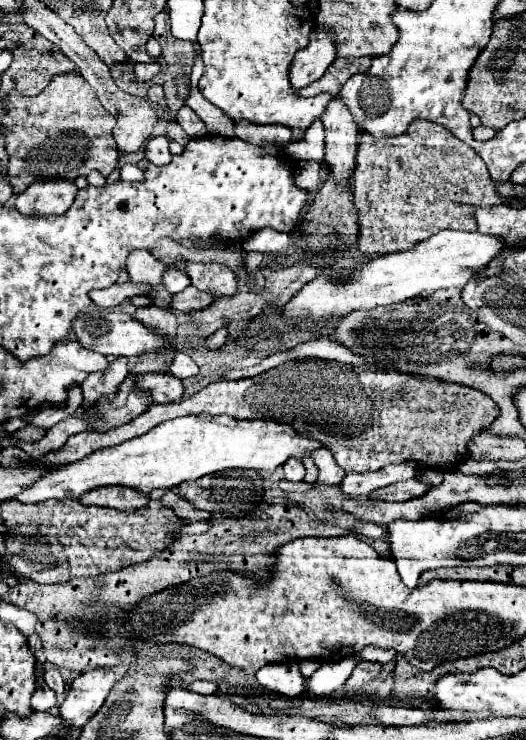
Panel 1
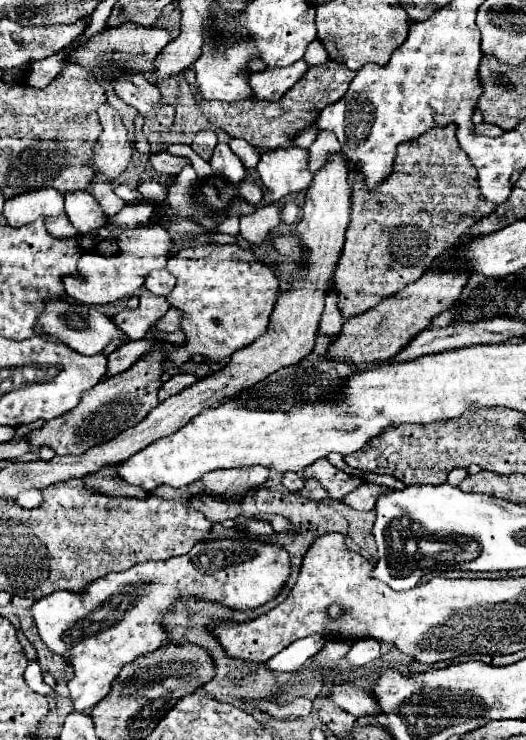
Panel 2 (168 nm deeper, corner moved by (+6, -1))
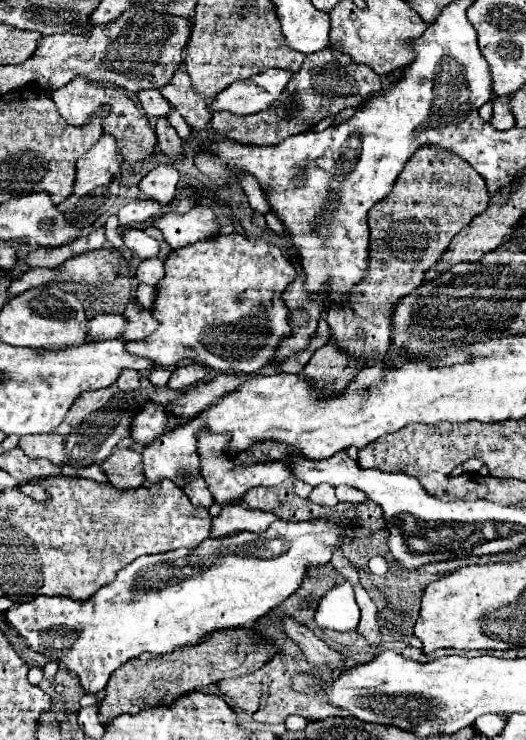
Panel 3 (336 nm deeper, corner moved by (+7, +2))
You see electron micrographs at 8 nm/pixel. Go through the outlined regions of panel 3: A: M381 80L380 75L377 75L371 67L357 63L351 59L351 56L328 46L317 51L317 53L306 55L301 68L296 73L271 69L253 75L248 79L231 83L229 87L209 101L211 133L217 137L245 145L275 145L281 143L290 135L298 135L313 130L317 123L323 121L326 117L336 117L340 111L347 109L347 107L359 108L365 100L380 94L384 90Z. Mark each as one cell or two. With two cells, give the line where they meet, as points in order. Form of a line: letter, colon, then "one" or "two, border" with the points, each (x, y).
A: two, border (292, 73), (278, 98), (262, 110), (246, 115), (216, 111), (211, 115)

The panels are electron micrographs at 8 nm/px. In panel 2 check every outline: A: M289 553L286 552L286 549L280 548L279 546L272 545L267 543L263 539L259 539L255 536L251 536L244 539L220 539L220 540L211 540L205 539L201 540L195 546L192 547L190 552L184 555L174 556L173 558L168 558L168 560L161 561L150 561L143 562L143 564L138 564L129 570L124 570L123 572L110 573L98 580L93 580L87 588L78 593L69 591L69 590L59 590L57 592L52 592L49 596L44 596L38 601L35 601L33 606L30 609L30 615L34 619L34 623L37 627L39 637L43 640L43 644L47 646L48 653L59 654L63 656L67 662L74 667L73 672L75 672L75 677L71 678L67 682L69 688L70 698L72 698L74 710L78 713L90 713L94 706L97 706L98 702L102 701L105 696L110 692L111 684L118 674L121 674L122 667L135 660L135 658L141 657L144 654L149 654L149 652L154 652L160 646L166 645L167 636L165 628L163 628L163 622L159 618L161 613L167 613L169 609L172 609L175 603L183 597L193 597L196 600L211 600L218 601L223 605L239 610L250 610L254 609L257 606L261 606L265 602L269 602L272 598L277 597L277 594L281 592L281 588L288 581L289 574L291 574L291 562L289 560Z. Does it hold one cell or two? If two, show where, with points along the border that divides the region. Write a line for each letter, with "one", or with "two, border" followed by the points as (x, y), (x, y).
A: one

